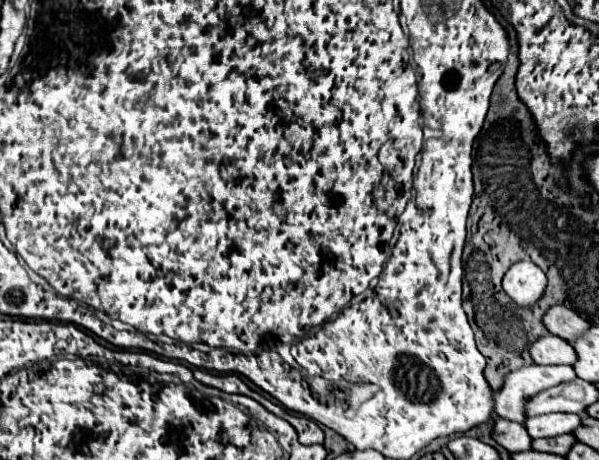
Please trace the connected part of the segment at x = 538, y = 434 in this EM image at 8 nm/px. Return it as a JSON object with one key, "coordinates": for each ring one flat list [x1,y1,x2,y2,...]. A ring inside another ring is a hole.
{"coordinates":[[542,414,526,420,526,430,532,438,554,438,558,434,570,434,580,426,578,414]]}

